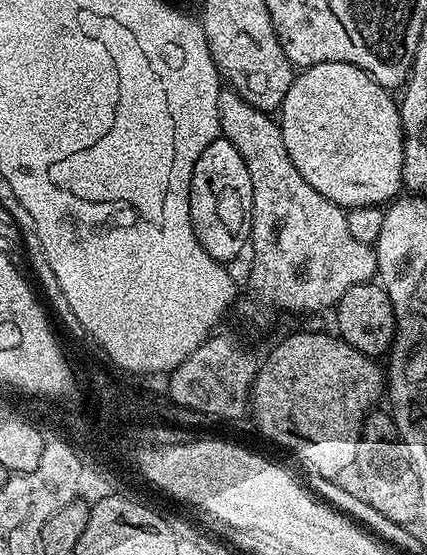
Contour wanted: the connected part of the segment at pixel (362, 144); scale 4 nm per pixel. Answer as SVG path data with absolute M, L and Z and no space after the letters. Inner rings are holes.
M336 61L306 66L285 95L283 118L280 116L277 124L283 130L285 151L289 151L293 167L301 171L305 183L309 183L313 191L325 195L325 199L344 211L366 205L382 206L390 202L403 185L403 124L396 98L391 97L394 96L365 71Z

